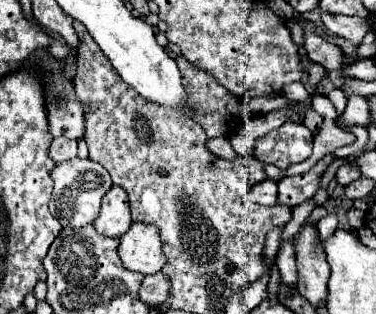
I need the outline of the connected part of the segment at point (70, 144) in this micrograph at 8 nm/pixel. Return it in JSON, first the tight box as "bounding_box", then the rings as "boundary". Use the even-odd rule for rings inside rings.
{"bounding_box":[49,136,77,164],"boundary":[[[59,136],[51,142],[49,148],[49,156],[59,164],[59,162],[67,162],[71,158],[77,156],[77,142],[75,140],[67,140],[65,136]]]}

